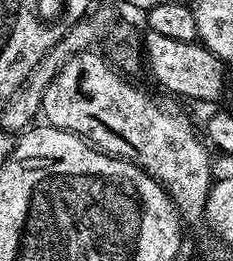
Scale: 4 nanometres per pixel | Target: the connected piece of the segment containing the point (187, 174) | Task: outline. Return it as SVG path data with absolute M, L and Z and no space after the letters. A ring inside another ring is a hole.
M98 52L77 54L69 58L60 68L60 72L52 80L52 84L44 92L41 113L46 114L45 121L49 125L78 134L104 154L113 158L123 158L136 164L144 172L164 186L170 194L182 216L183 223L203 221L206 213L206 198L210 194L212 177L210 178L210 154L203 135L194 131L190 118L178 106L165 106L157 102L146 90L133 86L129 77L123 76L105 57Z

